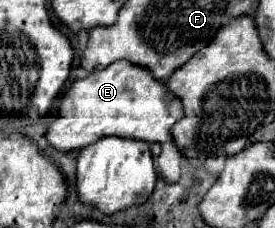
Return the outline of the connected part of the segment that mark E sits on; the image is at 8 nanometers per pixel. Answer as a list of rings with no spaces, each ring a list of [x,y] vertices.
[[[118,60],[104,70],[76,80],[60,102],[58,118],[48,126],[46,138],[60,152],[82,150],[104,136],[120,136],[144,142],[172,142],[170,128],[182,118],[182,104],[162,82],[152,78],[144,68]]]

